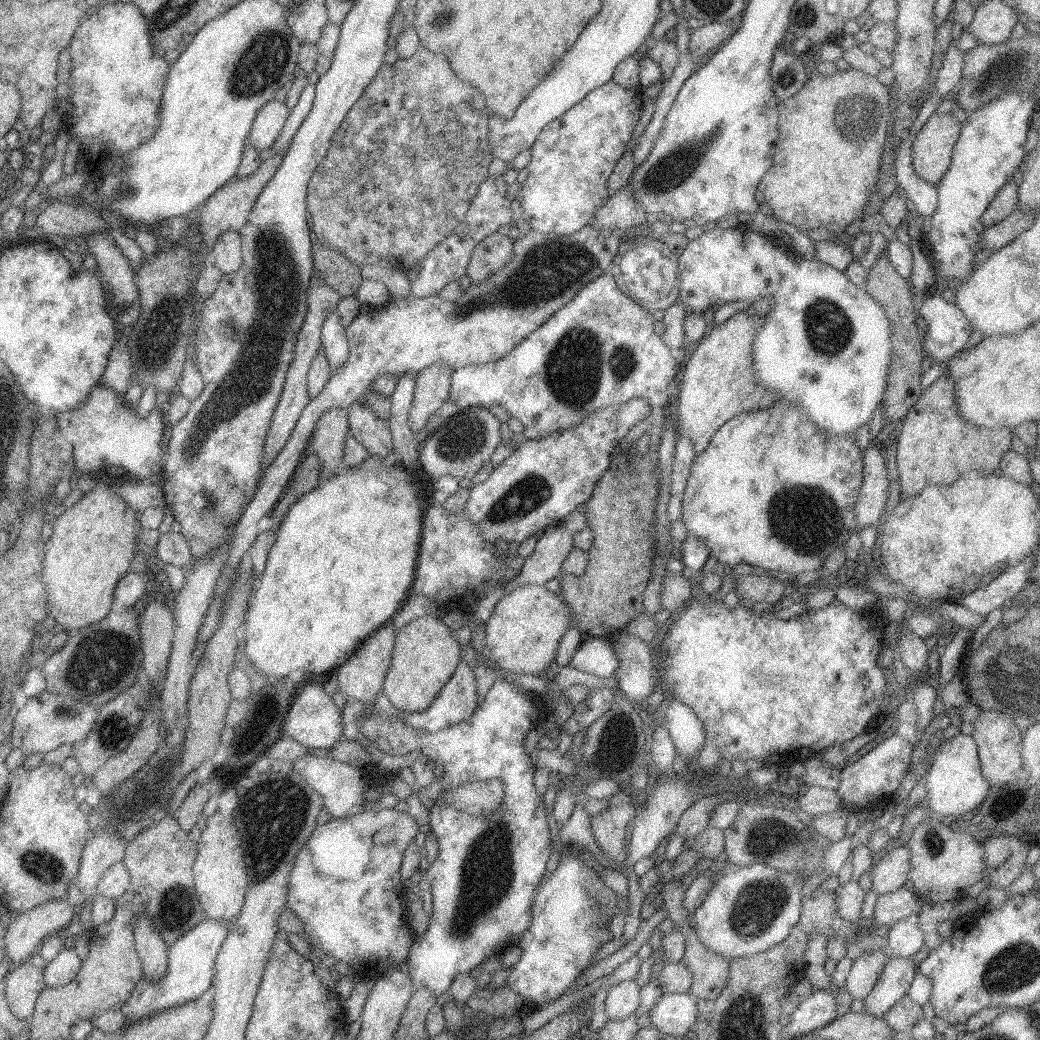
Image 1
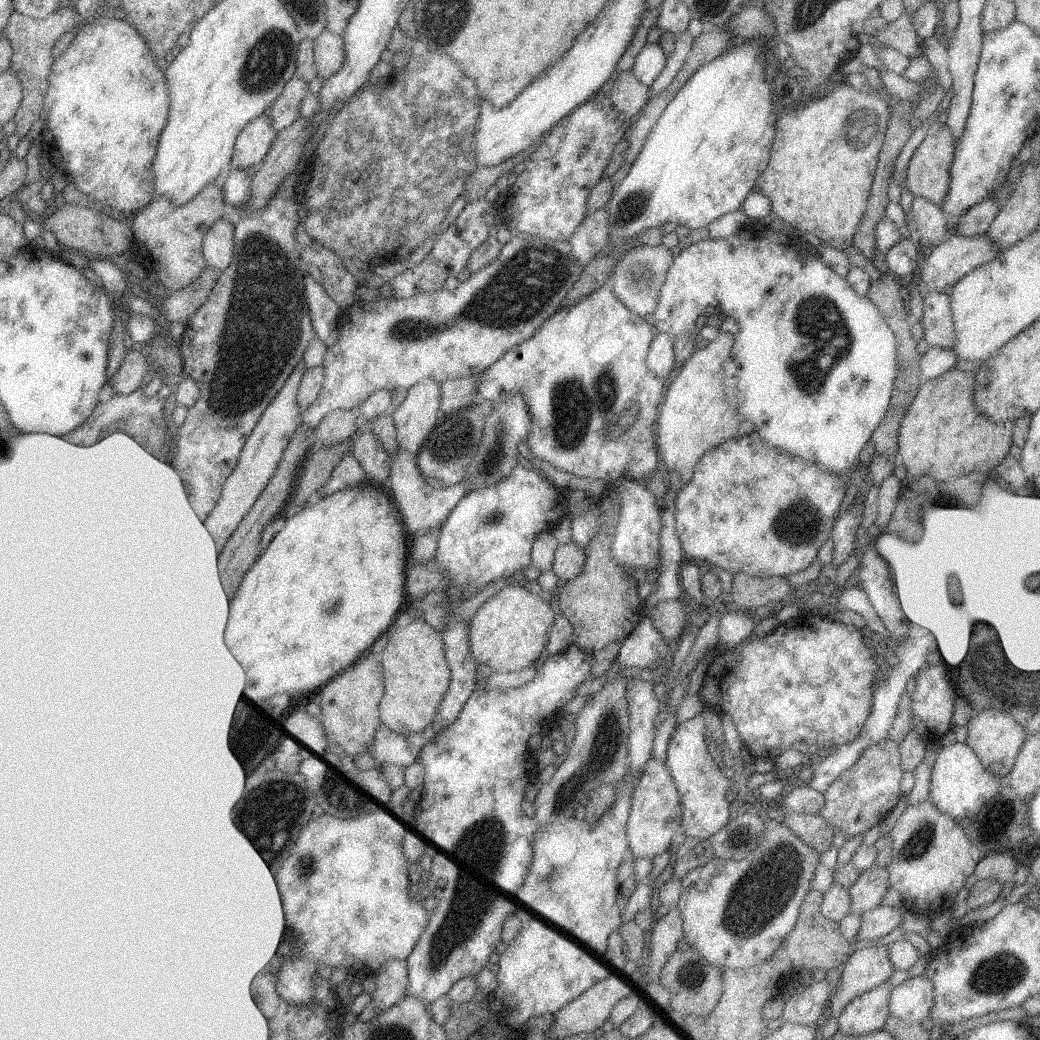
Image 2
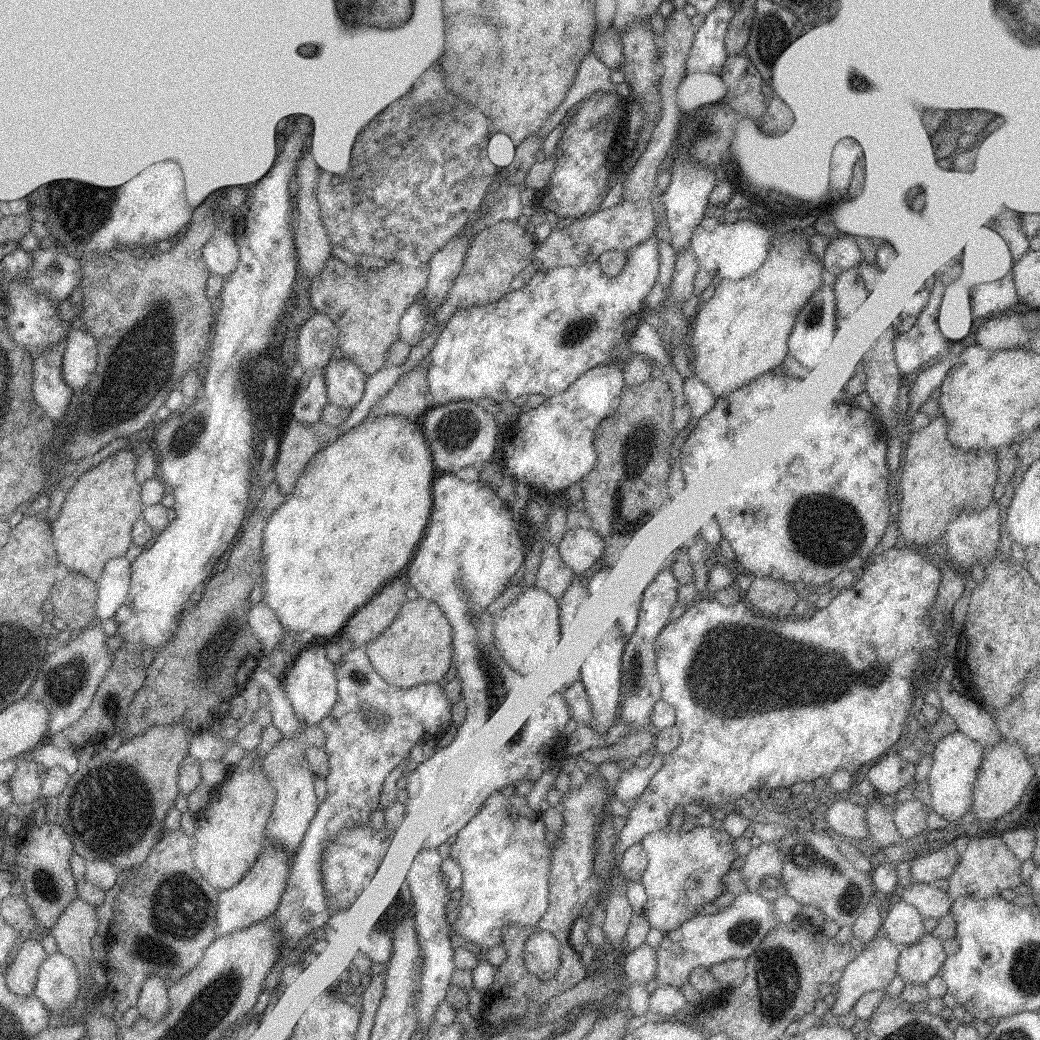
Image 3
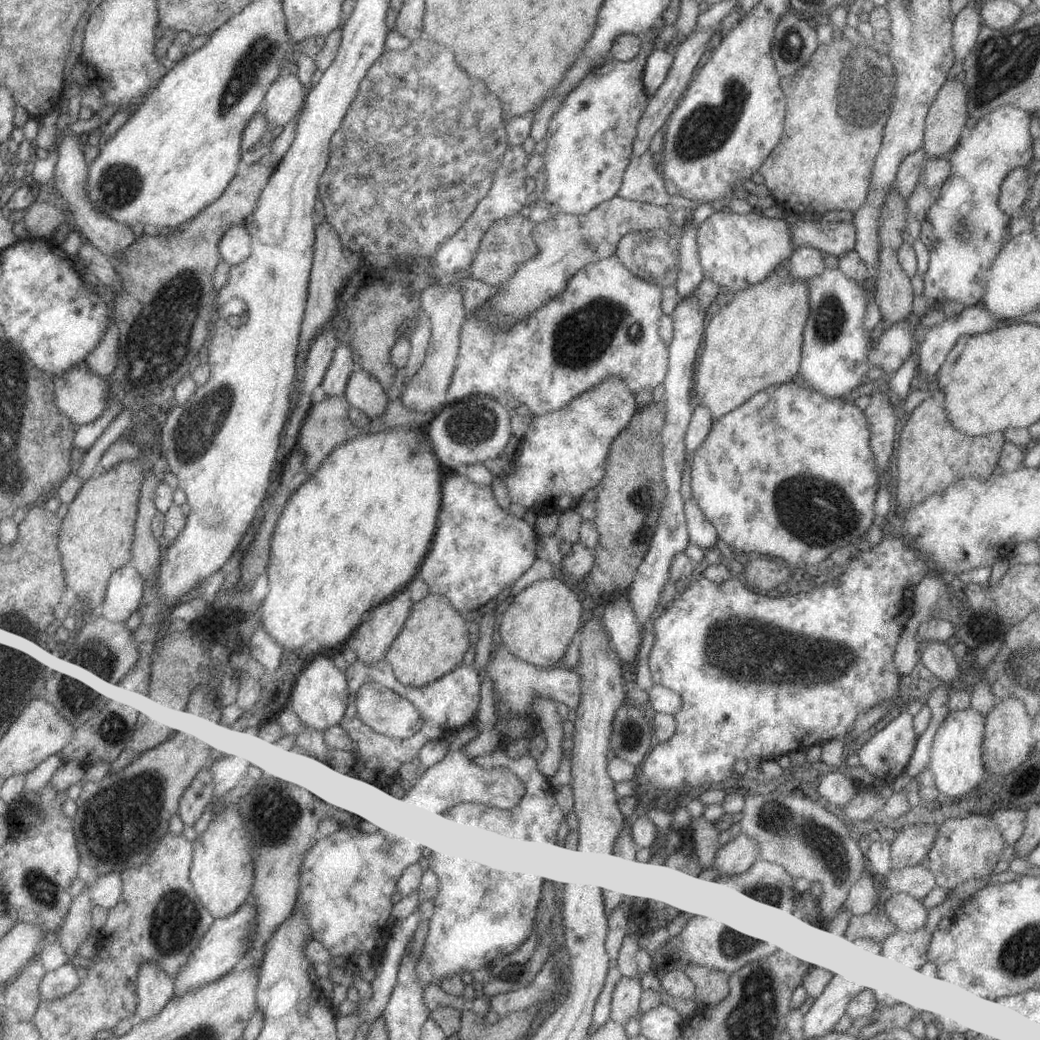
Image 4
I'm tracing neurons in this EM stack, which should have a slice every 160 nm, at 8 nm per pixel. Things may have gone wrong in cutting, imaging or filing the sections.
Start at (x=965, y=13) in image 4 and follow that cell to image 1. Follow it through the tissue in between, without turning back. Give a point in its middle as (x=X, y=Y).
(x=948, y=80)

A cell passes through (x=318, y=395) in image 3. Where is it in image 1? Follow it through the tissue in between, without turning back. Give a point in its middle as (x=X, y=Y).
(x=335, y=338)

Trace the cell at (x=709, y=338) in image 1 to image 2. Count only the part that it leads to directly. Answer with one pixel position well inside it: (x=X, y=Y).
(x=696, y=416)

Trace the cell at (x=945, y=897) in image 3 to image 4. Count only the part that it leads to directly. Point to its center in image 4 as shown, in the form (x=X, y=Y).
(x=918, y=881)

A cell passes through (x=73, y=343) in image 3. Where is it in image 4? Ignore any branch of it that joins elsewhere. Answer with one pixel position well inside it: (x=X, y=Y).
(x=102, y=361)

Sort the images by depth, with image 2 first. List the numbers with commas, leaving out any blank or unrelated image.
2, 1, 4, 3

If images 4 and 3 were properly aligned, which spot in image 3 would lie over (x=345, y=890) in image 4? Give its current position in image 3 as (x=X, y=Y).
(x=341, y=868)

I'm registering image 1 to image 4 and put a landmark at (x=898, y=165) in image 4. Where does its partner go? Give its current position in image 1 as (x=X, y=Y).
(x=893, y=178)

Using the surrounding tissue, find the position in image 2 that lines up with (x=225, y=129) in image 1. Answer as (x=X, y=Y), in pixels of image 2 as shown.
(x=222, y=133)

